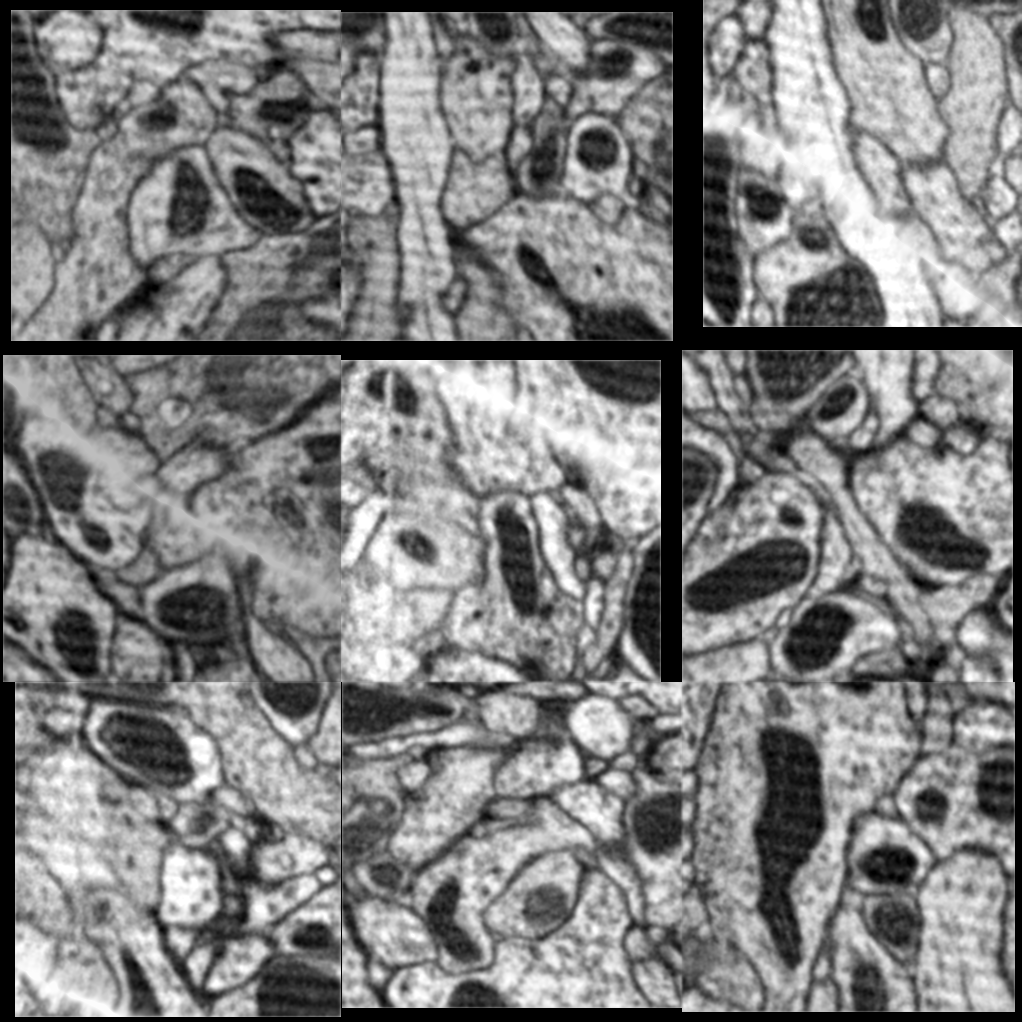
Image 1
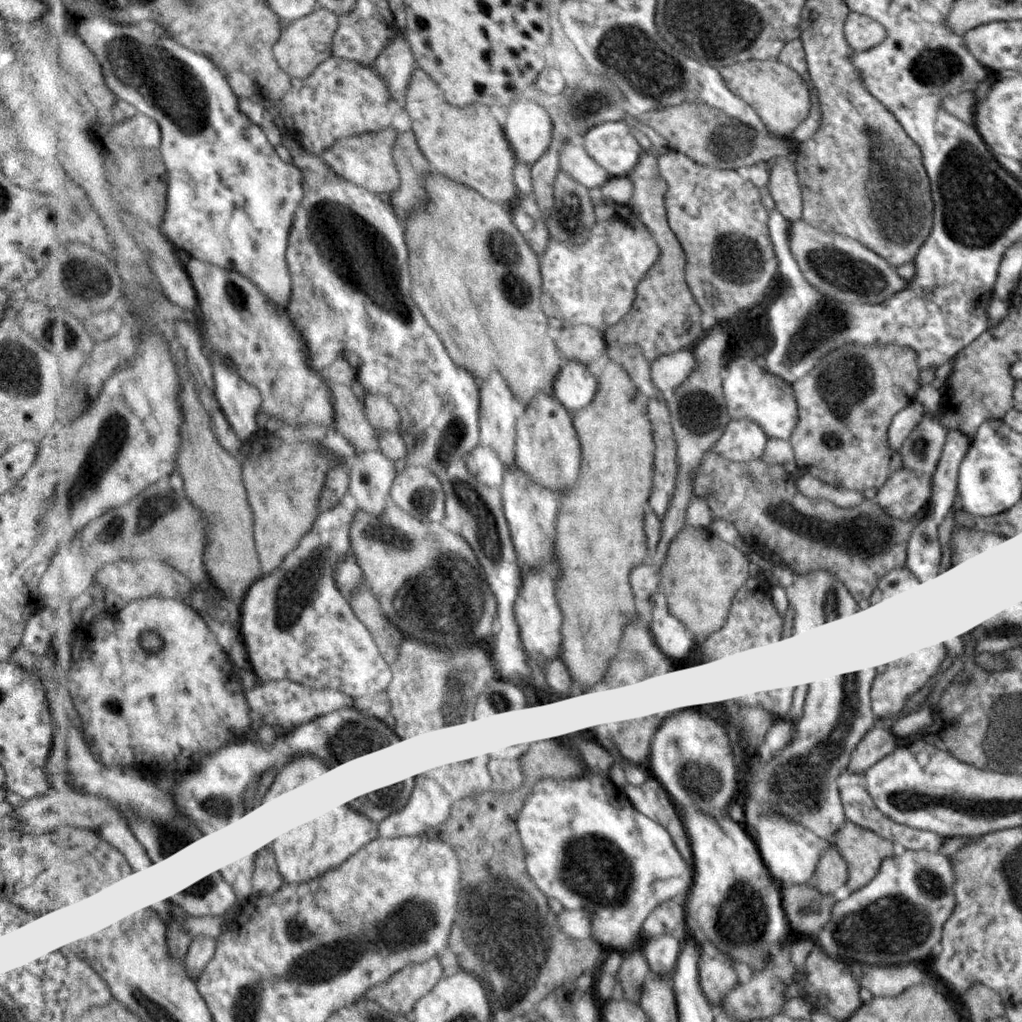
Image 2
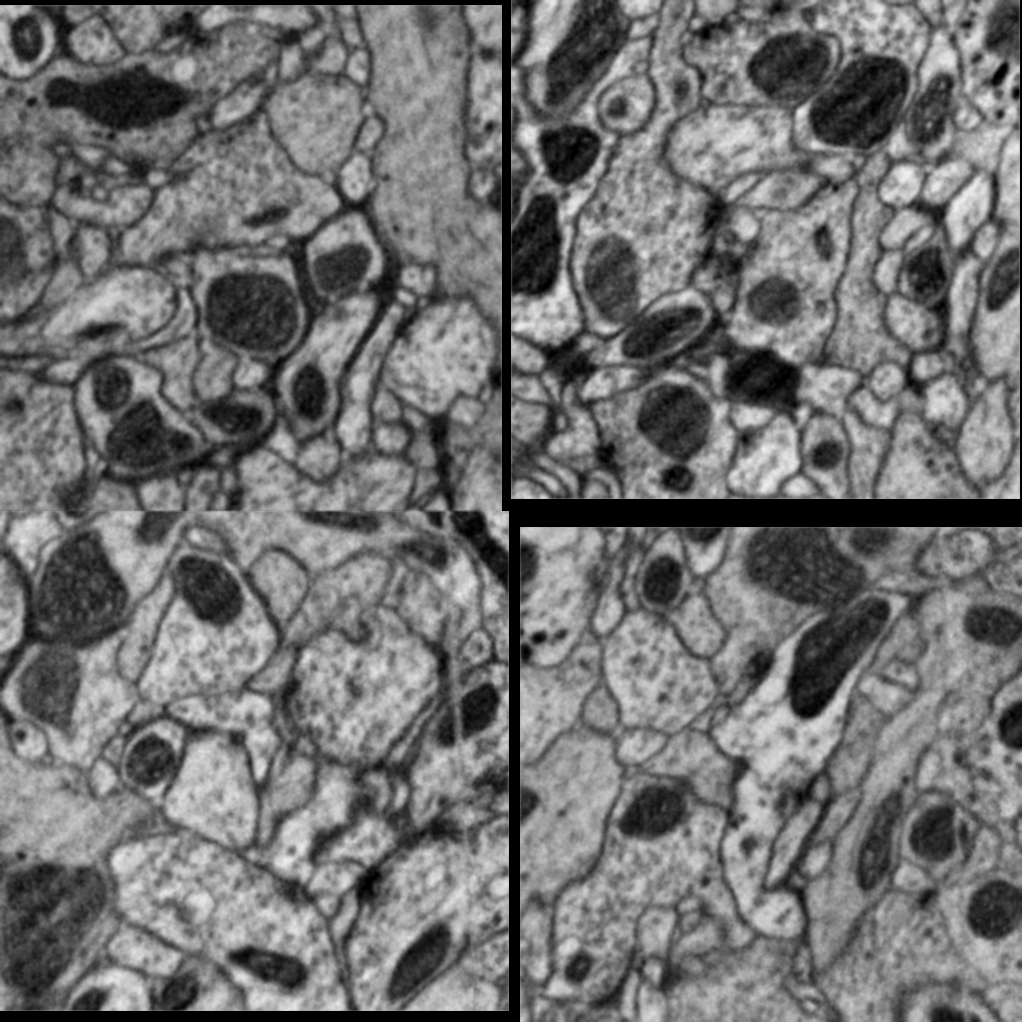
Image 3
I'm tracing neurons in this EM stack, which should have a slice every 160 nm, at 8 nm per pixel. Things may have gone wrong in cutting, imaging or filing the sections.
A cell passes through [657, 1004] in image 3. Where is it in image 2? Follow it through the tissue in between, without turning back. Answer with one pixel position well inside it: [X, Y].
[373, 475]

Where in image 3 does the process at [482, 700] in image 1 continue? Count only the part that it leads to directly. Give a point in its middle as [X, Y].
[625, 108]

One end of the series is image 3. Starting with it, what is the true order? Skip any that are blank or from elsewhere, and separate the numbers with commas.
3, 2, 1

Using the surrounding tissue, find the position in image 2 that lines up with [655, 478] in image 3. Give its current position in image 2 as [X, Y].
[867, 422]

